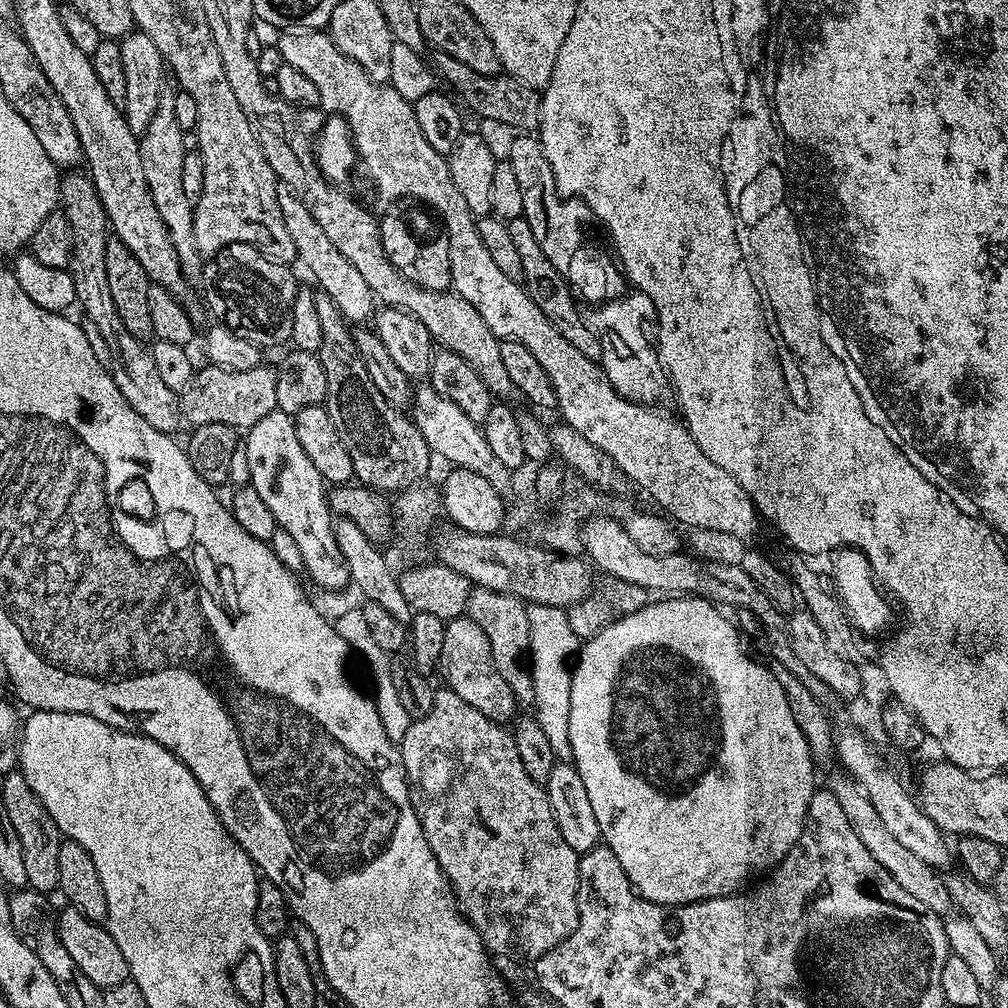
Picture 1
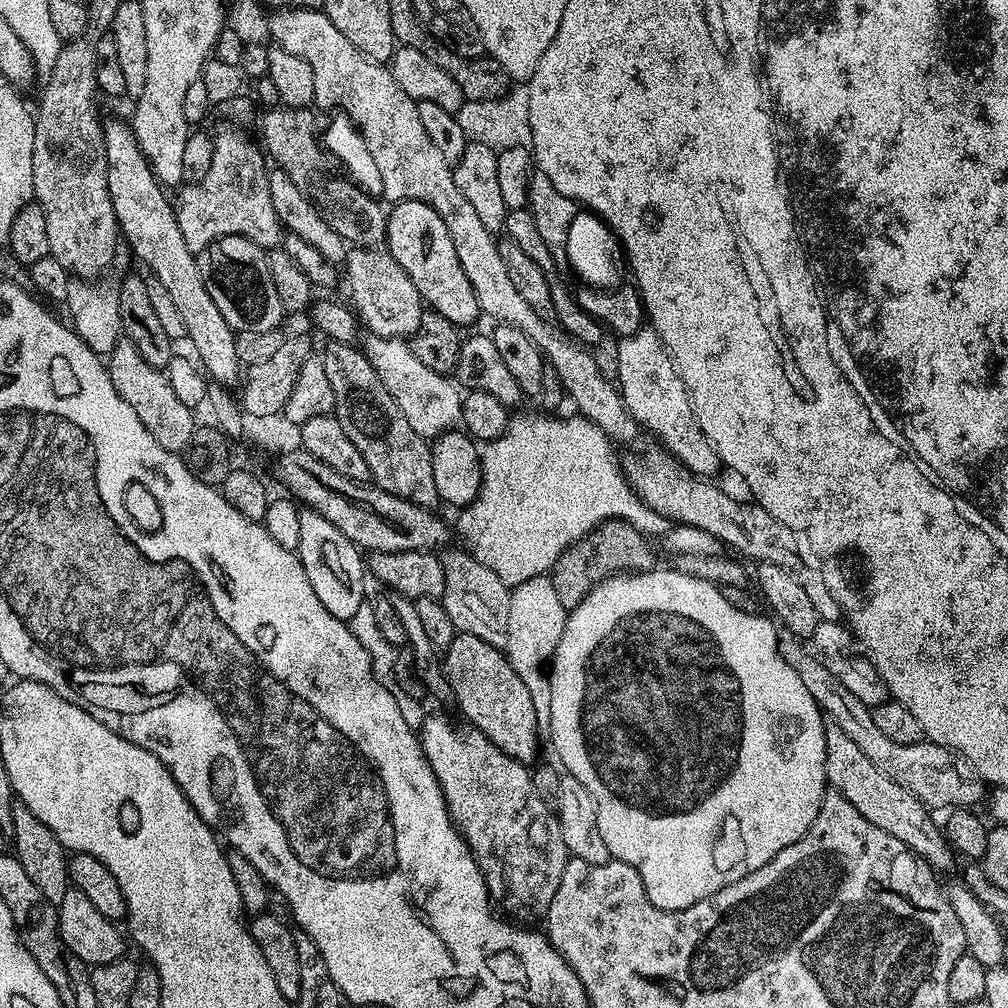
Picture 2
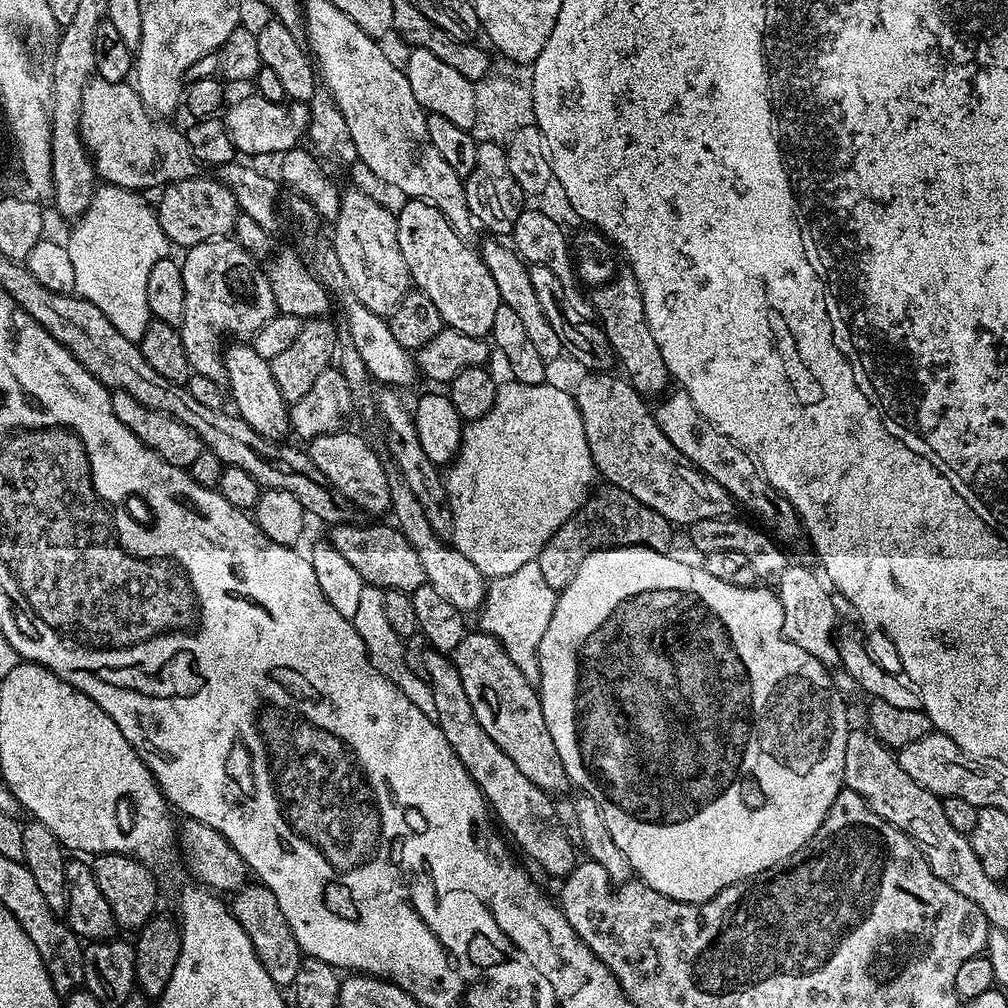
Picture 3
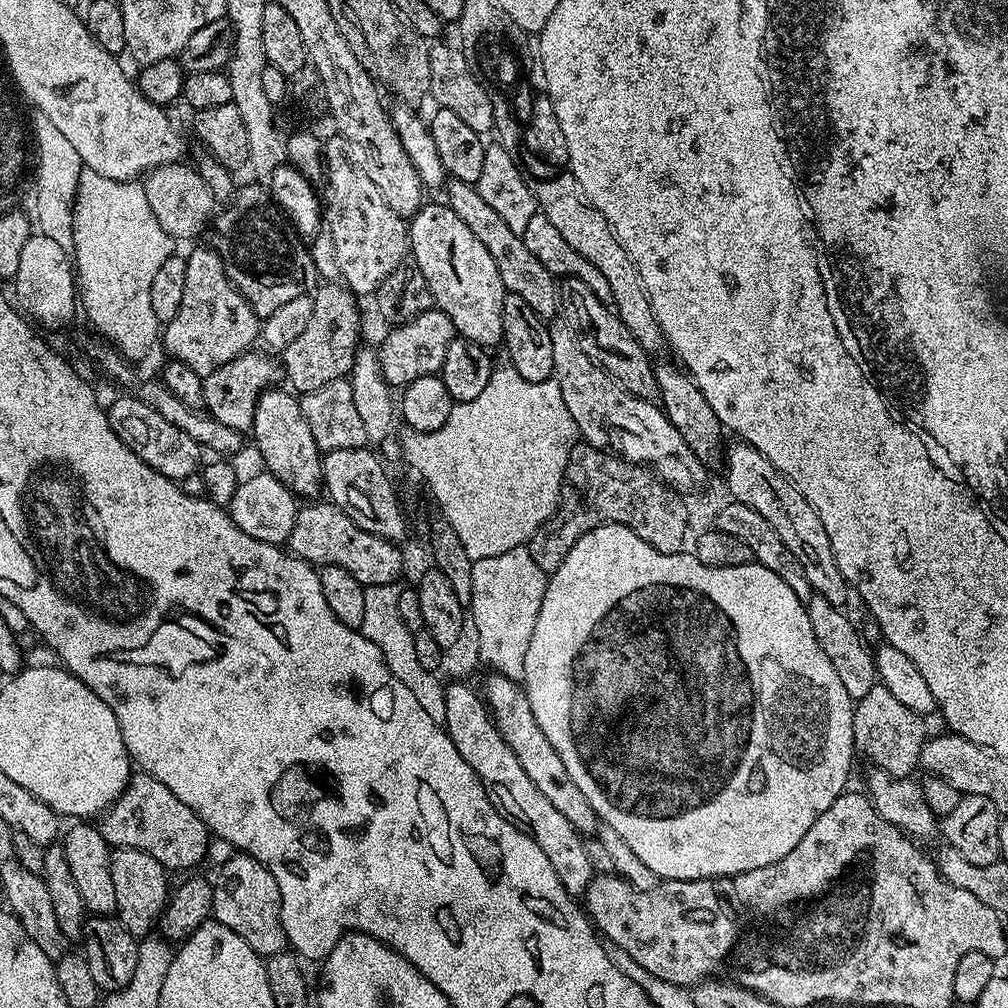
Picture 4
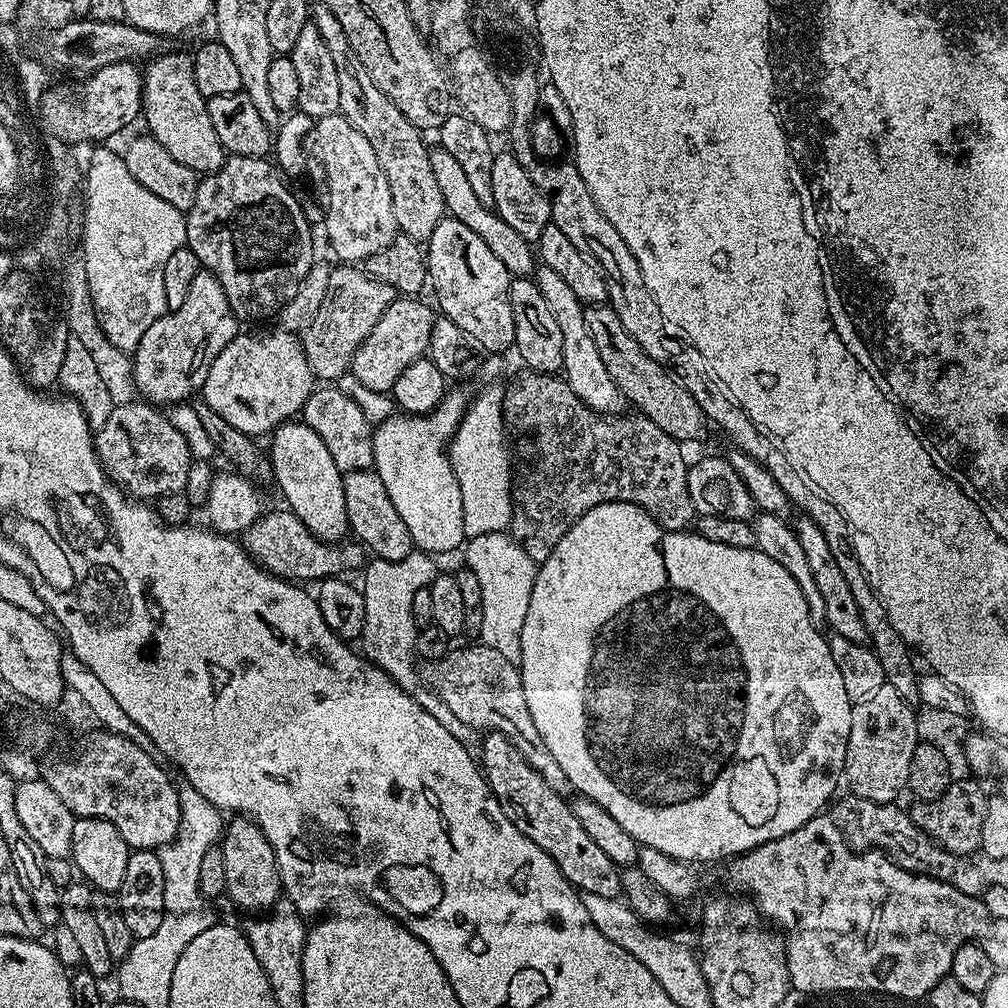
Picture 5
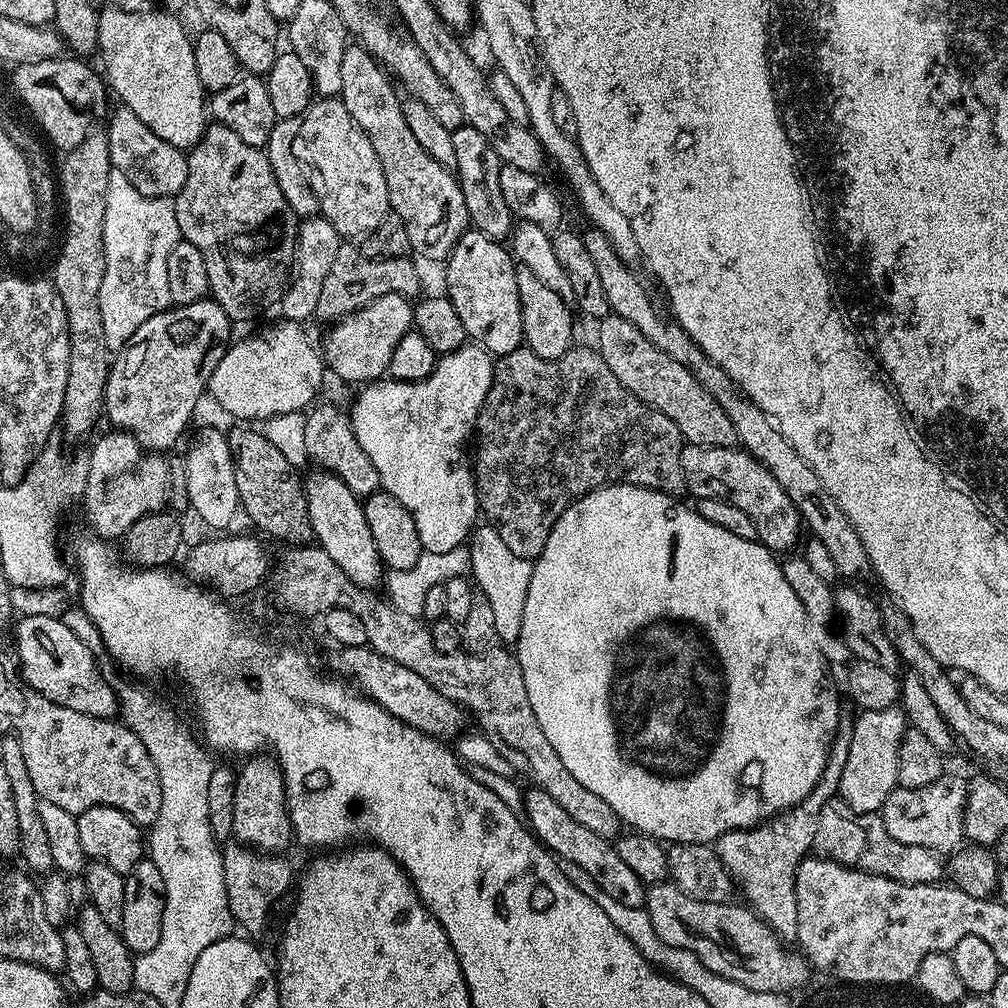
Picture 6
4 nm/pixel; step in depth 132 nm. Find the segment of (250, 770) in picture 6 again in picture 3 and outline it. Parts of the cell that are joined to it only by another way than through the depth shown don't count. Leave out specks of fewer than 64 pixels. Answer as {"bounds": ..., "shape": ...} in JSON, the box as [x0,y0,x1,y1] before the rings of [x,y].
{"bounds":[230,882,302,986],"shape":[[[249,882],[240,888],[230,900],[232,917],[246,930],[250,938],[250,946],[254,946],[254,954],[258,954],[258,962],[266,969],[266,974],[274,978],[274,982],[281,986],[291,986],[300,969],[302,953],[290,926],[278,910],[278,898],[259,882]]]}

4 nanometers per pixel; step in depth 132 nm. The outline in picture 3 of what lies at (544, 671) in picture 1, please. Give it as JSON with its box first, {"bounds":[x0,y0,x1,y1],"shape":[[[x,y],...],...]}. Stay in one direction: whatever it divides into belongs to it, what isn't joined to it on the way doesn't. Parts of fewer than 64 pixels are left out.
{"bounds":[478,560,557,685],"shape":[[[535,560],[526,562],[514,570],[514,574],[497,576],[484,589],[484,602],[478,609],[480,616],[479,631],[490,634],[500,643],[502,650],[510,654],[510,662],[522,670],[526,682],[534,685],[540,683],[540,659],[538,646],[542,642],[542,634],[546,634],[546,626],[550,626],[550,618],[554,618],[554,606],[557,593],[546,582]]]}

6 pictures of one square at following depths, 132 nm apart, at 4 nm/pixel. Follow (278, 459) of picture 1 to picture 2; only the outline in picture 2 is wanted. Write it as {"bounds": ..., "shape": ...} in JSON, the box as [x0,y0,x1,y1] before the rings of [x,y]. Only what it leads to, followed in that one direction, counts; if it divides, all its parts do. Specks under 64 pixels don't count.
{"bounds":[298,510,366,622],"shape":[[[311,510],[301,511],[298,542],[298,555],[310,586],[314,586],[314,594],[318,594],[318,602],[322,602],[322,606],[326,606],[326,610],[330,610],[334,618],[345,622],[354,618],[358,606],[366,603],[366,560],[361,549],[350,542],[350,538],[346,538],[346,534],[342,534],[342,530],[334,526],[334,522],[326,522],[322,514]]]}

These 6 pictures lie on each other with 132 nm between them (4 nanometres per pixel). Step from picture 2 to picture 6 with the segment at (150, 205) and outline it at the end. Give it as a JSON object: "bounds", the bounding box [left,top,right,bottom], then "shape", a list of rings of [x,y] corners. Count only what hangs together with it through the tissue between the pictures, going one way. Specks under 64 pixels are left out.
{"bounds":[304,471,386,589],"shape":[[[312,471],[316,472],[310,473],[304,480],[304,493],[315,543],[326,550],[326,554],[330,554],[342,570],[346,570],[346,578],[363,588],[375,589],[375,584],[385,579],[386,569],[378,554],[378,546],[374,546],[361,497],[353,494],[350,486],[346,486],[346,482],[332,472]]]}

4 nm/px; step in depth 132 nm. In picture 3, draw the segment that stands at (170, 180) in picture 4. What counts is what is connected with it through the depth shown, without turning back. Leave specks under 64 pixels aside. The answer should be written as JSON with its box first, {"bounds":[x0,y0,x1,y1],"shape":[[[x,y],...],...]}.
{"bounds":[155,174,238,250],"shape":[[[200,174],[195,178],[177,180],[176,183],[167,185],[167,187],[159,193],[159,196],[160,204],[157,203],[155,205],[156,217],[160,219],[160,225],[169,242],[173,245],[181,244],[181,249],[187,250],[193,248],[198,242],[227,237],[229,233],[233,231],[238,215],[236,198],[228,185],[221,184],[220,181],[215,178],[209,178],[209,180],[207,180],[203,174]]]}

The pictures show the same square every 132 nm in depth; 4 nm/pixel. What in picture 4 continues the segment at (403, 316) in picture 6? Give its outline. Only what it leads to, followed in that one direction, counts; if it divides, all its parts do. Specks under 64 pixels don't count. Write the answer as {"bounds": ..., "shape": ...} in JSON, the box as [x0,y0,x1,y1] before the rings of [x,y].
{"bounds":[378,306,458,386],"shape":[[[435,306],[410,322],[395,325],[389,332],[392,333],[385,338],[384,345],[378,348],[382,374],[389,386],[403,386],[414,382],[414,378],[437,375],[442,362],[446,362],[450,342],[458,336],[454,322]]]}

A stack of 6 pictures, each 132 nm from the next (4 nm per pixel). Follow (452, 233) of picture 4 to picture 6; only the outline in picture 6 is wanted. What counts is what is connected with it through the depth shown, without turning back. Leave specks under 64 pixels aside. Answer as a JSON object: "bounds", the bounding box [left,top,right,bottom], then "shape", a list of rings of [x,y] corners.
{"bounds":[444,230,524,357],"shape":[[[475,230],[466,231],[462,238],[458,238],[446,261],[448,269],[444,272],[444,284],[448,287],[447,298],[454,302],[454,310],[458,310],[458,318],[462,318],[462,326],[468,332],[469,341],[481,344],[493,357],[510,354],[524,344],[522,302],[518,302],[516,265],[511,251],[501,241],[491,240],[486,234]]]}

